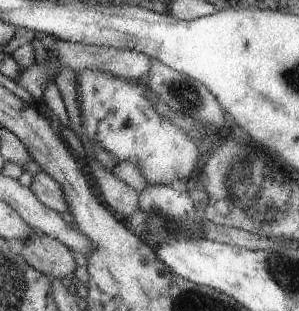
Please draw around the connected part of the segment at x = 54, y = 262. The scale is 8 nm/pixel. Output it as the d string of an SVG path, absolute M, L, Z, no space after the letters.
M33 232L33 236L23 242L19 254L34 270L57 280L70 278L77 267L69 248L41 232Z

